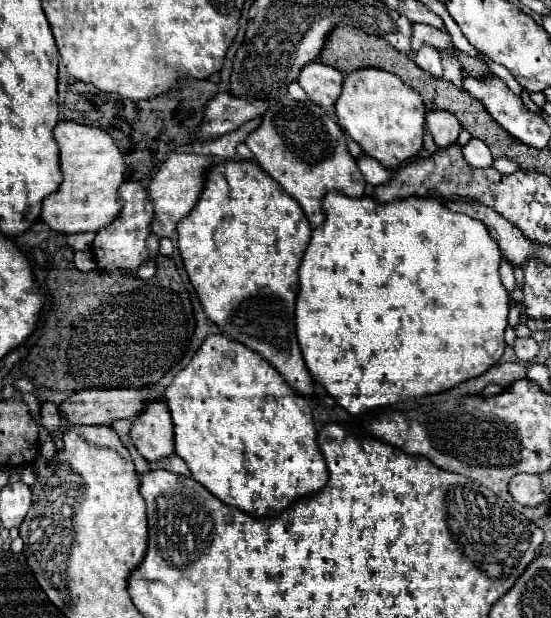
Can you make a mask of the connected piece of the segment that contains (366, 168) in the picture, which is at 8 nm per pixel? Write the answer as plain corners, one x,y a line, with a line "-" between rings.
367,155
357,159
357,165
359,165
363,177
367,179
367,183
371,183
371,185
383,185
389,179
393,179
395,173
399,171
399,169
387,169
381,163
377,163
373,157
367,157

